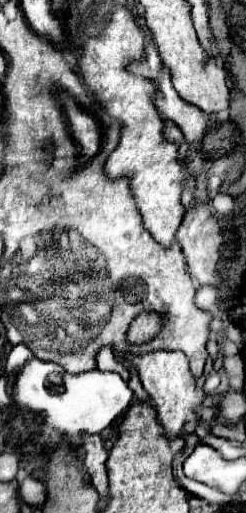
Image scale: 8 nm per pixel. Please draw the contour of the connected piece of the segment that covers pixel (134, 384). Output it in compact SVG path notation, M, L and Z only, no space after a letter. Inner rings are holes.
M131 367L130 369L130 380L128 381L128 386L131 390L134 390L134 394L136 394L136 398L138 400L148 400L148 396L144 394L144 390L142 390L142 384L140 384L140 380L138 380L138 373L135 367Z

